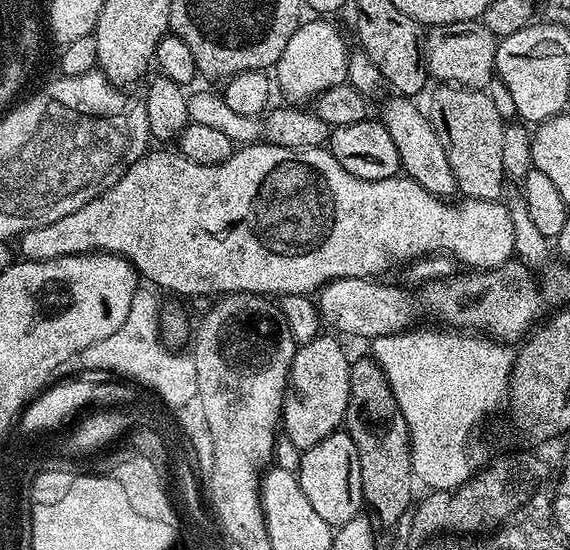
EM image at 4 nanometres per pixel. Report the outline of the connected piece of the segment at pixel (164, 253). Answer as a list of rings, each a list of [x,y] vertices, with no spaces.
[[[254,142],[238,147],[233,155],[218,164],[200,164],[191,162],[185,156],[173,152],[156,152],[150,150],[139,157],[119,178],[113,188],[108,188],[99,198],[87,202],[87,206],[79,206],[75,214],[67,214],[67,218],[59,218],[59,222],[51,222],[47,226],[39,226],[30,232],[24,232],[19,238],[21,244],[20,255],[26,260],[50,260],[60,256],[78,256],[89,252],[110,252],[122,256],[133,264],[138,277],[150,280],[158,289],[166,288],[177,296],[209,296],[220,298],[230,292],[255,292],[259,296],[280,298],[299,294],[309,296],[316,293],[324,284],[330,284],[339,278],[377,278],[384,268],[389,268],[399,260],[416,262],[422,258],[432,257],[434,254],[448,254],[454,261],[462,260],[470,264],[473,270],[488,270],[498,268],[514,259],[515,233],[512,225],[509,207],[501,200],[470,200],[458,199],[456,202],[446,202],[442,197],[431,194],[419,186],[419,182],[401,174],[386,180],[364,180],[355,178],[355,174],[347,174],[339,162],[329,153],[328,147],[300,148],[291,150],[287,146],[275,146],[268,142]]]

